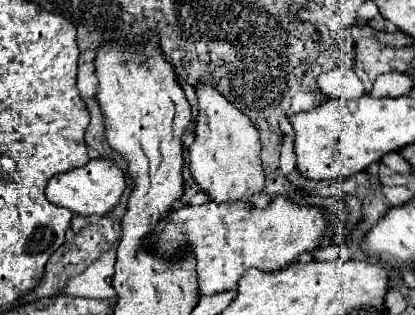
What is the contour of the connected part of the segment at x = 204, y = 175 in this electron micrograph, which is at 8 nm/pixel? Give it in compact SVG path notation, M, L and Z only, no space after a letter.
M199 85L199 123L195 131L195 141L189 147L191 155L191 175L205 195L215 203L227 201L245 201L251 203L251 197L261 193L265 187L265 175L261 169L261 143L259 133L253 127L251 119L233 107L215 87Z

